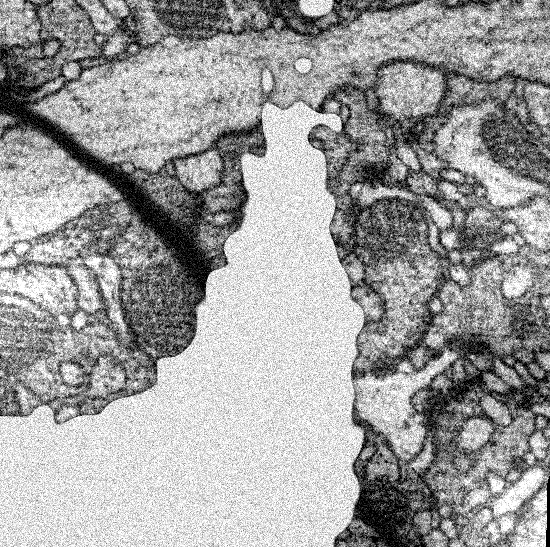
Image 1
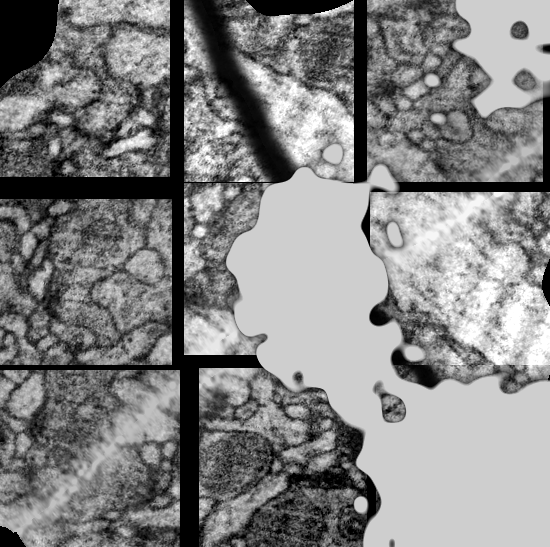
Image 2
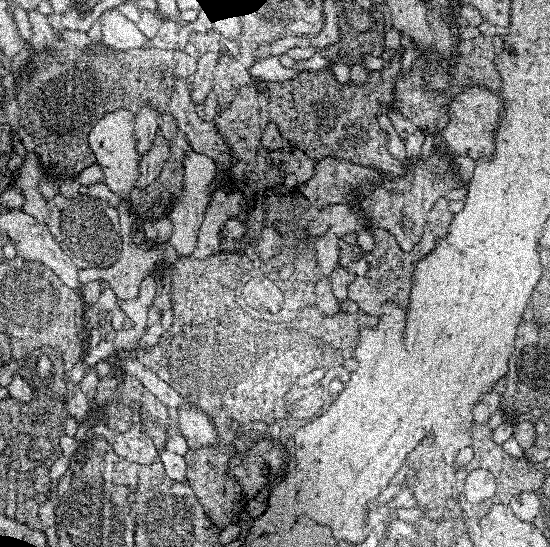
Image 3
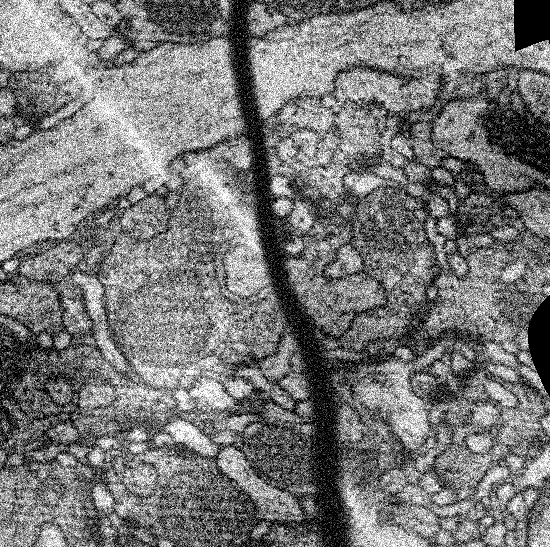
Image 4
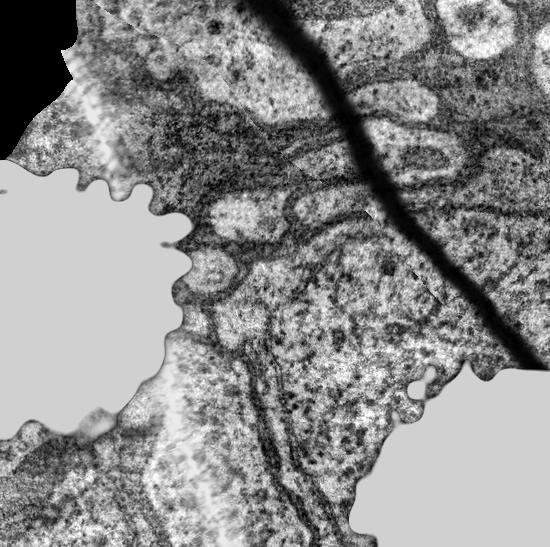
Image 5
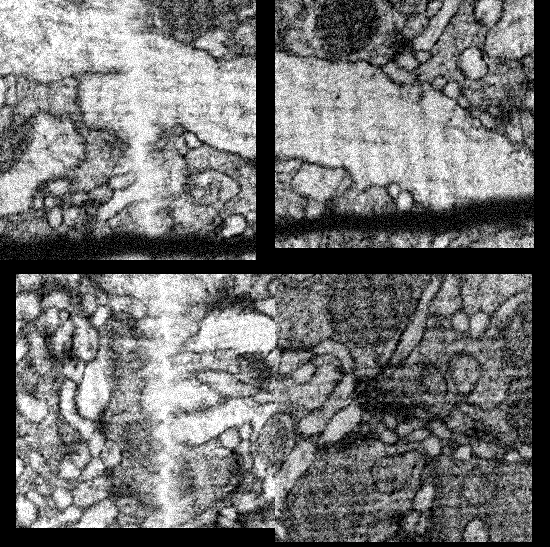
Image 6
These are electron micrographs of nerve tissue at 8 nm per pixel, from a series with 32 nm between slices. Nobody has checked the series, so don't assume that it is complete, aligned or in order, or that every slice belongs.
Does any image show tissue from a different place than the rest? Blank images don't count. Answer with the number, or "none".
5

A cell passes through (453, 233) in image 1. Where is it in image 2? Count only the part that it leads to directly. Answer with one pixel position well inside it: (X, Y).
(59, 206)

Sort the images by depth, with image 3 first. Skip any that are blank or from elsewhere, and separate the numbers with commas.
3, 2, 6, 4, 1

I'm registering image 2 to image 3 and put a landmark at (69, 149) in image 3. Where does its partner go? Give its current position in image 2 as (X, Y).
(120, 473)

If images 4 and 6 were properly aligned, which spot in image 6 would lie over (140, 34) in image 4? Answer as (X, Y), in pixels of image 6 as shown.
(385, 49)

